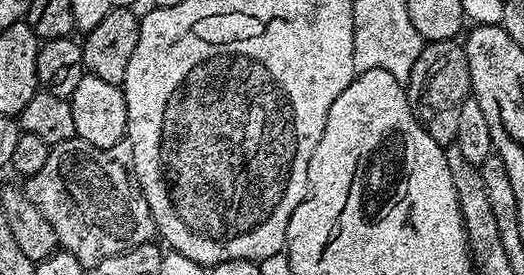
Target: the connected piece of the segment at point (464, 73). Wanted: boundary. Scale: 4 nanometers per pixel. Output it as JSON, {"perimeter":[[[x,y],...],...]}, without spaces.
{"perimeter":[[[453,39],[422,44],[419,59],[415,59],[415,67],[411,67],[407,92],[413,113],[420,119],[427,135],[443,147],[454,144],[459,131],[459,114],[463,111],[463,103],[471,97],[471,71],[464,44]]]}

